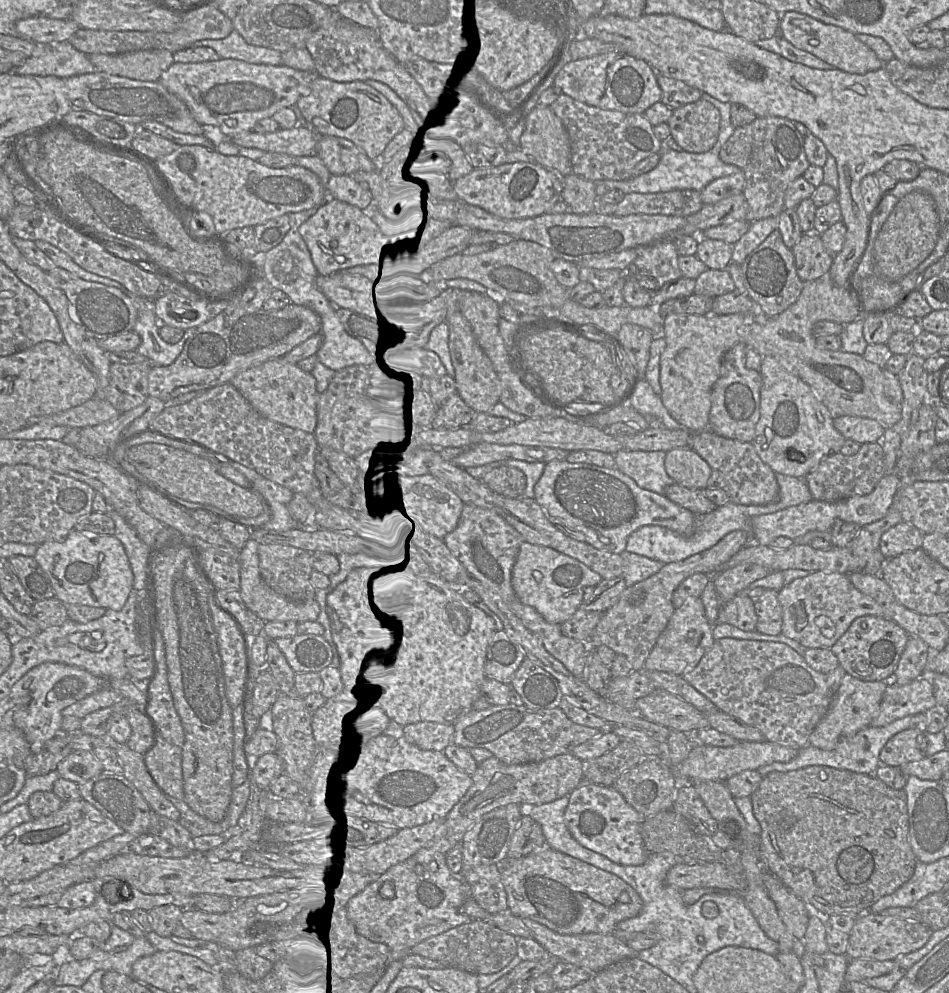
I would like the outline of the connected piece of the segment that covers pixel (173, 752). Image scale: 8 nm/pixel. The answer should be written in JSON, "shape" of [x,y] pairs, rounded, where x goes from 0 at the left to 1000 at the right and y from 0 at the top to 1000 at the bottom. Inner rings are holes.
{"shape":[[[164,738],[162,750],[151,762],[156,776],[171,797],[194,806],[192,752]]]}

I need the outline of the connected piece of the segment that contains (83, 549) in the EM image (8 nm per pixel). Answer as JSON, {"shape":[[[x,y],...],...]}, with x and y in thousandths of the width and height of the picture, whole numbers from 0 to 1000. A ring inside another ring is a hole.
{"shape":[[[78,533],[65,545],[42,548],[36,562],[51,579],[58,601],[70,609],[126,614],[141,593],[141,578],[132,552],[120,539],[89,537]]]}

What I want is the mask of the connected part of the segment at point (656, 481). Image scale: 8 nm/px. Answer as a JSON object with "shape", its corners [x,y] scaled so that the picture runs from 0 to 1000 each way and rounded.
{"shape":[[[655,452],[647,459],[649,471],[667,482],[674,491],[701,498],[702,491],[711,486],[701,472],[701,454],[664,454]]]}

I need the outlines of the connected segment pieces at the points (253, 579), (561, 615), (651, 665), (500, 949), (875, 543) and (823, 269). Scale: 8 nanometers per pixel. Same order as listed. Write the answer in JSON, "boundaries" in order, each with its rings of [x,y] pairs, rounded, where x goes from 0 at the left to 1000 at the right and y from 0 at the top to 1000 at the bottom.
{"boundaries":[[[[262,542],[257,551],[253,553],[251,566],[253,569],[253,591],[254,601],[264,615],[276,622],[279,626],[282,625],[305,625],[312,626],[332,625],[337,618],[337,610],[331,603],[320,606],[311,606],[303,603],[301,600],[288,594],[276,582],[273,571],[272,551],[273,546],[268,542]]],[[[551,546],[547,552],[540,573],[538,589],[547,604],[562,611],[577,627],[591,629],[599,624],[611,611],[614,605],[614,594],[628,590],[634,581],[611,565],[592,558],[582,552]]],[[[725,601],[715,612],[710,614],[702,632],[680,665],[677,675],[720,680],[724,675],[731,673],[751,651],[753,644],[751,642],[750,631],[751,629],[744,622],[739,602]]],[[[499,926],[443,949],[433,955],[433,960],[503,982],[519,981],[535,973],[545,962],[545,946],[512,927]]],[[[942,503],[935,518],[927,524],[910,529],[895,547],[898,558],[911,564],[909,577],[927,579],[928,572],[935,564],[927,556],[927,542],[937,532],[950,526],[948,516],[942,510]]],[[[848,235],[834,251],[838,260],[838,269],[846,284],[857,283],[874,274],[879,257],[868,248],[865,236]]]]}

